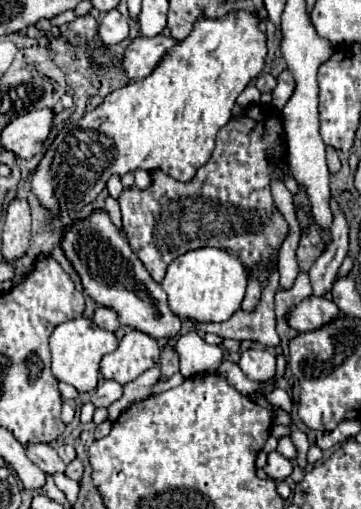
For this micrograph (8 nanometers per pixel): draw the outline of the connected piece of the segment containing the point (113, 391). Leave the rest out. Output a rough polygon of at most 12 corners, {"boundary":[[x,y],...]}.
{"boundary":[[104,380],[92,394],[96,406],[110,406],[122,396],[122,386]]}

